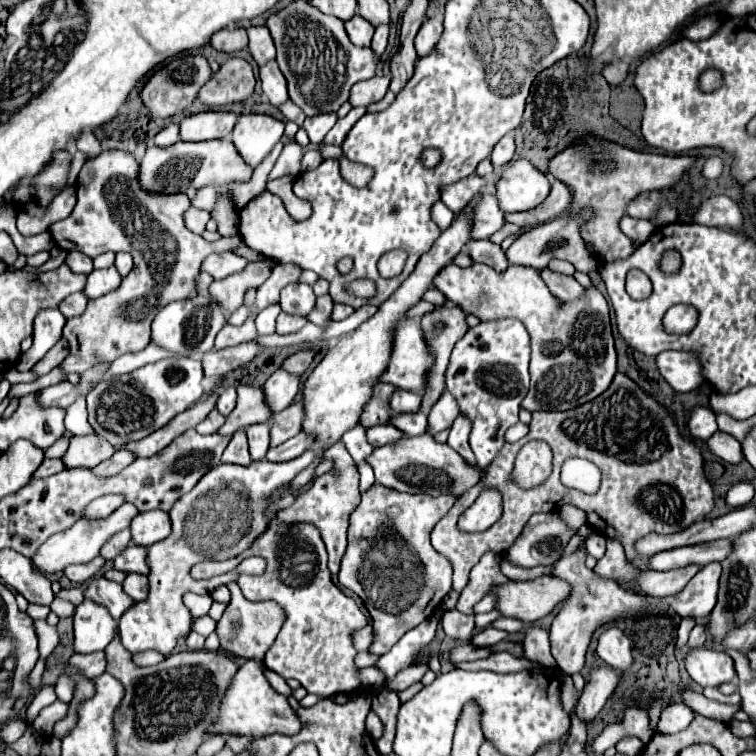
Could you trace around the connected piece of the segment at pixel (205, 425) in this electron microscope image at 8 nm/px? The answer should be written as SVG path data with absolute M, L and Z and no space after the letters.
M212 410L198 426L196 426L196 432L198 434L214 434L224 422L224 416L218 414L218 410Z

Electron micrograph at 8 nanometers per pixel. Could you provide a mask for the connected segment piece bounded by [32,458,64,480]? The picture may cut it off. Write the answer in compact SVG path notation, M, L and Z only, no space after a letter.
M56 458L56 460L44 460L44 462L42 462L42 466L38 466L38 470L34 472L32 480L48 478L48 476L52 476L52 474L58 474L60 470L64 470L64 466L62 466L62 460L60 460L60 458Z

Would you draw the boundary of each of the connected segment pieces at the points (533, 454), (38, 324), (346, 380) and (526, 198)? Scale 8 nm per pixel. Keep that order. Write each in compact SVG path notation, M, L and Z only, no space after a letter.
M532 440L522 446L516 456L512 480L520 488L530 489L545 481L552 472L552 450L542 440Z
M56 308L40 310L34 318L34 344L28 352L21 353L15 367L20 372L29 371L62 338L64 324L66 318Z
M470 214L458 216L448 230L440 234L440 238L434 242L434 246L418 260L418 266L406 278L406 282L392 294L378 312L362 324L358 330L354 330L350 336L340 338L324 356L324 360L314 368L314 372L306 378L304 390L302 390L302 404L304 404L304 420L302 420L302 432L314 440L314 444L322 450L336 444L344 432L352 430L358 424L358 414L362 412L366 400L370 400L372 388L378 382L380 374L388 366L390 350L392 350L392 330L400 318L404 318L404 312L414 306L422 294L432 288L434 276L452 262L452 258L464 248L464 244L470 240Z
M522 158L512 164L504 164L496 182L496 198L504 212L532 210L544 202L548 192L548 176Z

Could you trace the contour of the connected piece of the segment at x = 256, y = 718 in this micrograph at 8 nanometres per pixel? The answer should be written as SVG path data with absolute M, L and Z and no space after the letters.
M244 662L238 672L234 674L222 702L220 702L220 714L218 720L206 730L208 736L214 734L226 734L226 736L268 736L274 732L282 732L282 734L296 734L302 728L298 716L294 714L294 710L290 708L290 704L286 702L286 696L278 694L270 682L266 680L262 668L258 666L258 662Z

